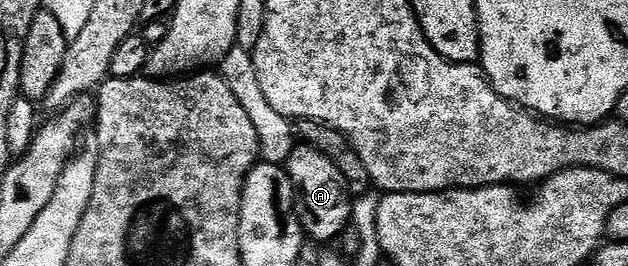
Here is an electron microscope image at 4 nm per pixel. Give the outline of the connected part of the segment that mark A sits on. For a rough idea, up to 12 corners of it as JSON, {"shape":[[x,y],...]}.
{"shape":[[303,141],[285,170],[308,240],[338,240],[353,196],[337,165]]}

